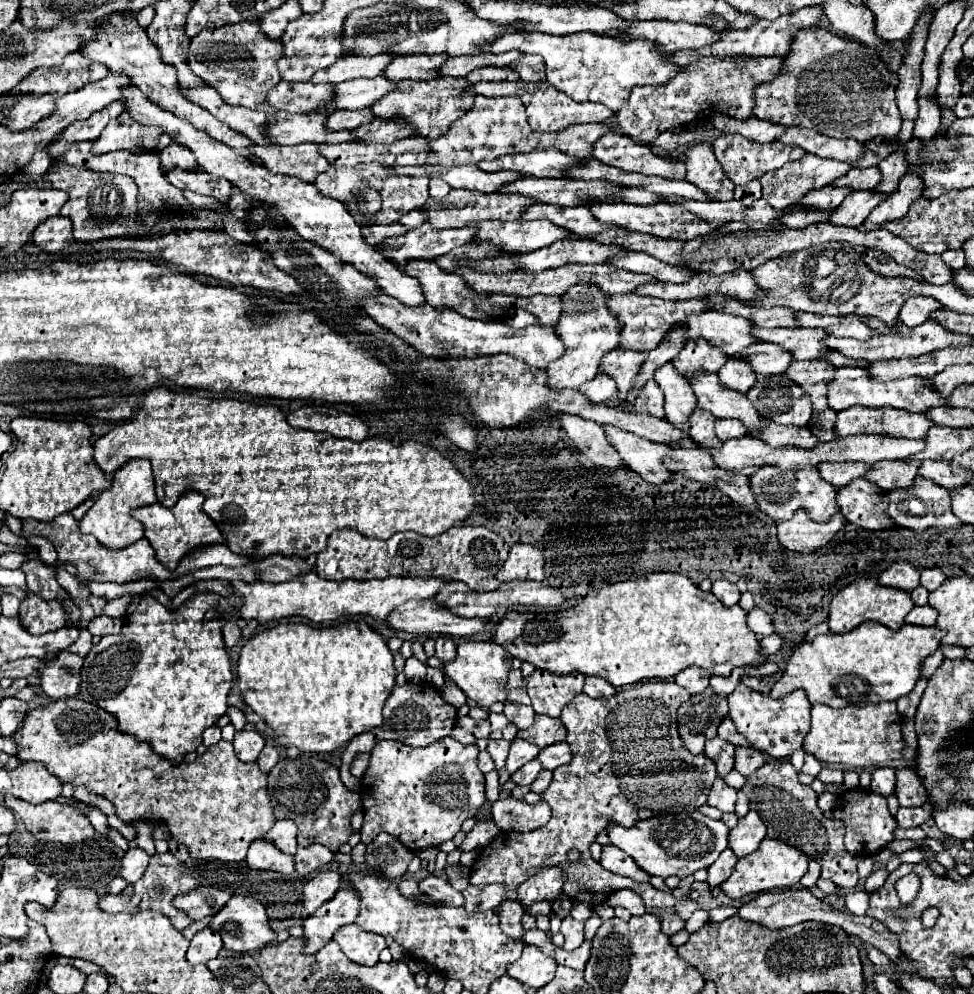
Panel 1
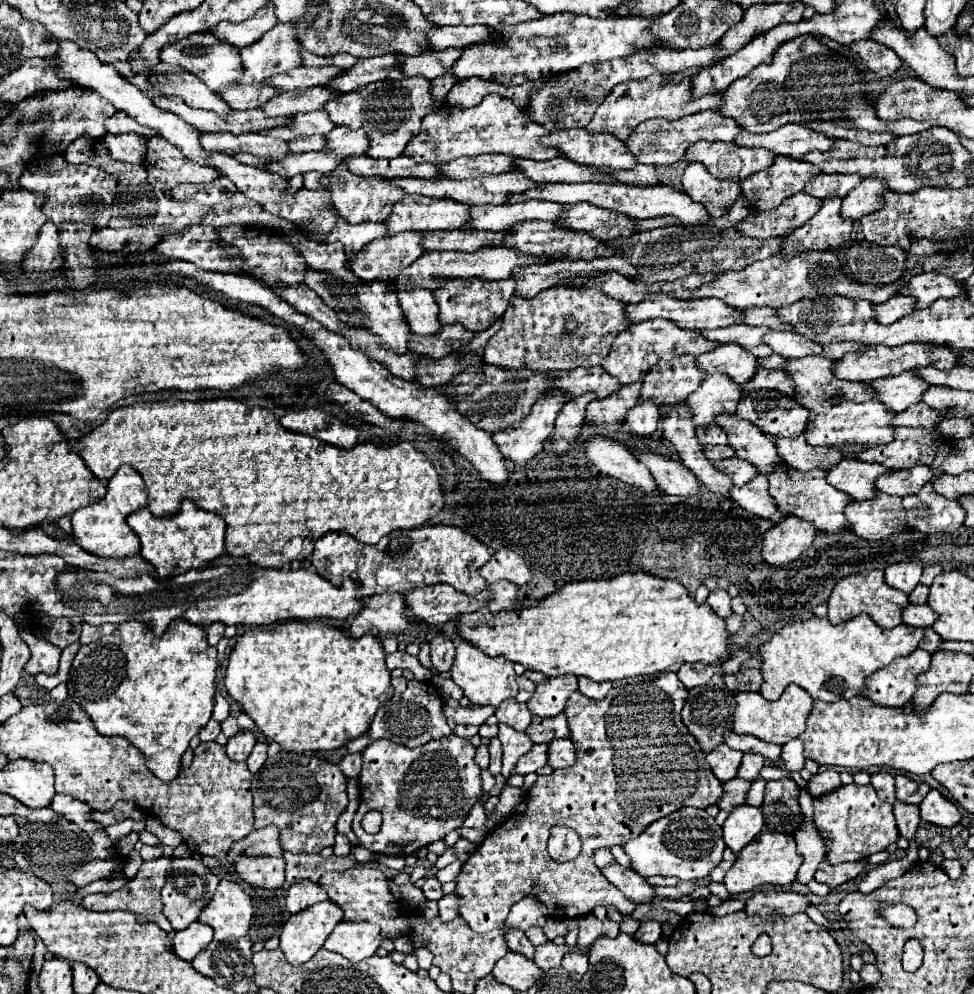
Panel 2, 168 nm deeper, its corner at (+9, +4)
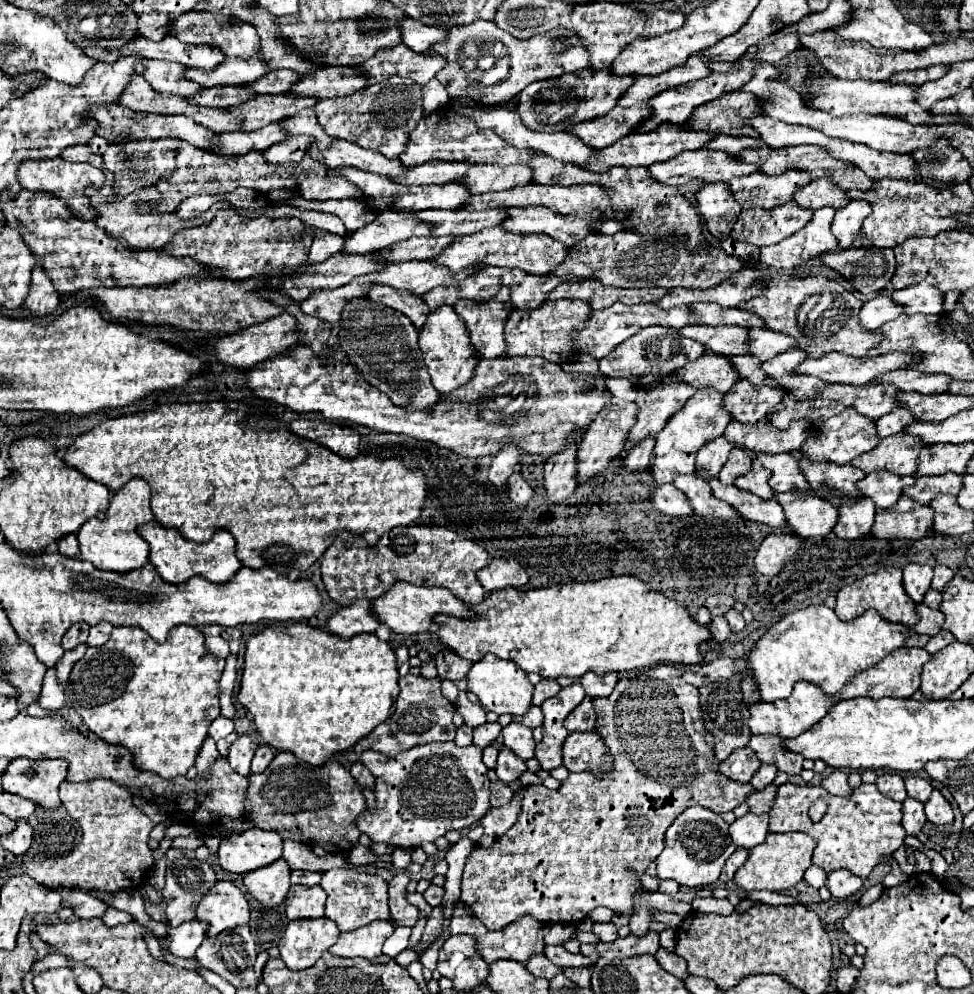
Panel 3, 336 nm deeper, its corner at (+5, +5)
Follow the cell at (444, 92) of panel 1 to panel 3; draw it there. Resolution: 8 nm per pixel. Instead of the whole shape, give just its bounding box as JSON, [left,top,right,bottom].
[315,84,423,158]

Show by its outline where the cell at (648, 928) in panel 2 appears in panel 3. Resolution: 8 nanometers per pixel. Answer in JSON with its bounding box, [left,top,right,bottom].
[595,932,659,958]

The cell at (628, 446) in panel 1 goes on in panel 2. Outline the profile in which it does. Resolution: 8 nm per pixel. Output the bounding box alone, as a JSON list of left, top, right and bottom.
[639,451,701,497]

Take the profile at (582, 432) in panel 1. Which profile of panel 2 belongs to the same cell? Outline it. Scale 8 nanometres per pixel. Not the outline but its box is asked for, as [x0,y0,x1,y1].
[587,437,659,495]

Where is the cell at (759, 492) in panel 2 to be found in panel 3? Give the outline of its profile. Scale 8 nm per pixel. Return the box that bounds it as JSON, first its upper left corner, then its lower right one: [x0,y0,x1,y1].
[773,492,837,536]

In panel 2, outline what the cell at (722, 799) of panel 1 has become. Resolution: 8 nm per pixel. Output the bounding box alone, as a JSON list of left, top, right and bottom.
[717,777,751,811]

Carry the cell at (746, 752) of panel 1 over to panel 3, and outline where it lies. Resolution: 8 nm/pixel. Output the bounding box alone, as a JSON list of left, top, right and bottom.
[751,764,777,788]

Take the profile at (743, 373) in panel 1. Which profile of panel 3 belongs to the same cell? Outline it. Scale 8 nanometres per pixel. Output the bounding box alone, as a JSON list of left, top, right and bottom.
[651,388,731,484]

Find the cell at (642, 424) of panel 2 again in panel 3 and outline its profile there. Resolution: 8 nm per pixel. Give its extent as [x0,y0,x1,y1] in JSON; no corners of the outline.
[623,436,655,470]

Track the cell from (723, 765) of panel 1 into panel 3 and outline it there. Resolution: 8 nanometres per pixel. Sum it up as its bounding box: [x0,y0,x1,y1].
[719,748,761,782]

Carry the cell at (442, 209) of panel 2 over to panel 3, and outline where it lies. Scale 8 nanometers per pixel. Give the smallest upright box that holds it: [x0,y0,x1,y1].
[343,210,433,254]

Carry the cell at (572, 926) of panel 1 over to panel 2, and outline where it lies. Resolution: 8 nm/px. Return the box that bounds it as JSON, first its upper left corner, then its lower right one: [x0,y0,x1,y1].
[563,953,587,975]

